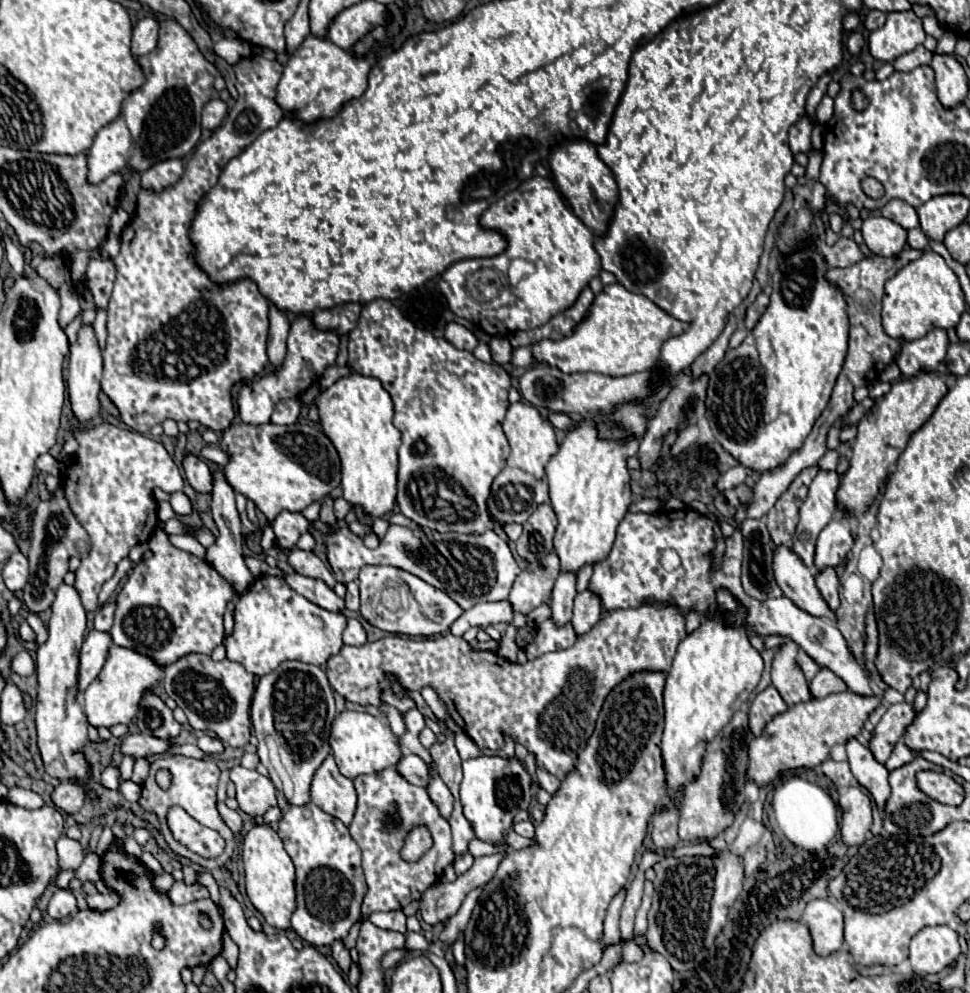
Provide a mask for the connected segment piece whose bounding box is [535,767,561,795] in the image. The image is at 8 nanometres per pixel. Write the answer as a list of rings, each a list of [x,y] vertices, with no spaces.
[[[537,767],[535,777],[537,777],[537,781],[539,781],[541,789],[545,789],[549,795],[555,795],[555,793],[557,793],[557,789],[559,789],[559,783],[561,783],[561,781],[559,781],[555,775],[549,775],[547,771],[543,771],[543,769],[539,769],[539,767]]]

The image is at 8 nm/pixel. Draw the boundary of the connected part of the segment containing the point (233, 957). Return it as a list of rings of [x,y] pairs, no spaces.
[[[224,928],[222,936],[221,955],[227,960],[231,969],[235,970],[238,963],[239,949],[238,946],[230,938],[226,928]]]

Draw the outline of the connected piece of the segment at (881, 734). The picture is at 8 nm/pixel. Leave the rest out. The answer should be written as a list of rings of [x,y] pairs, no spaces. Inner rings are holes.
[[[897,703],[891,705],[887,709],[887,713],[883,715],[883,719],[875,725],[871,739],[867,743],[869,751],[873,751],[873,757],[879,763],[885,763],[891,757],[891,751],[895,747],[895,743],[901,739],[903,729],[913,723],[915,719],[915,709],[909,703]]]

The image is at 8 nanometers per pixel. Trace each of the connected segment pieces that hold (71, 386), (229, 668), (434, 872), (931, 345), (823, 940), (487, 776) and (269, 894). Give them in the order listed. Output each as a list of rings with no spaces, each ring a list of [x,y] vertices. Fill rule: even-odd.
[[[83,325],[79,331],[77,343],[71,345],[71,363],[69,363],[69,375],[67,375],[67,389],[69,389],[69,401],[71,401],[71,411],[73,417],[81,423],[87,425],[99,415],[99,391],[101,391],[101,371],[103,371],[103,359],[101,351],[93,333],[91,325]]]
[[[191,653],[165,667],[163,687],[167,695],[185,711],[193,729],[215,731],[217,737],[231,747],[245,747],[251,731],[251,699],[255,691],[255,675],[233,661],[215,663],[209,655]]]
[[[389,767],[381,773],[359,775],[353,779],[359,801],[355,817],[349,825],[351,837],[363,851],[363,871],[367,877],[367,895],[361,903],[361,913],[371,915],[375,911],[395,911],[407,907],[411,901],[421,899],[423,891],[433,885],[447,865],[453,861],[451,853],[451,827],[447,819],[441,817],[435,803],[429,799],[425,787],[411,785],[395,767]],[[413,827],[429,827],[433,835],[433,847],[417,859],[417,863],[409,863],[401,859],[401,847],[405,845],[405,837]]]
[[[933,329],[921,339],[907,341],[903,345],[901,355],[897,357],[897,365],[905,377],[913,377],[925,371],[935,371],[939,363],[945,359],[949,339],[945,329]]]
[[[827,899],[809,901],[801,923],[809,927],[817,955],[827,957],[843,949],[843,913]]]
[[[483,755],[483,757],[477,757],[477,759],[463,761],[463,781],[461,781],[461,787],[459,787],[459,799],[461,799],[461,805],[463,805],[463,815],[465,815],[465,819],[469,819],[475,837],[485,841],[485,843],[497,843],[503,837],[507,837],[507,833],[511,831],[513,817],[521,809],[527,809],[529,803],[531,803],[529,785],[531,785],[531,775],[523,769],[523,765],[517,759],[501,759],[501,757]]]
[[[257,819],[257,825],[243,839],[243,871],[247,897],[253,907],[265,917],[265,921],[275,929],[291,929],[291,915],[297,909],[295,899],[295,867],[283,849],[283,841],[267,823]]]

